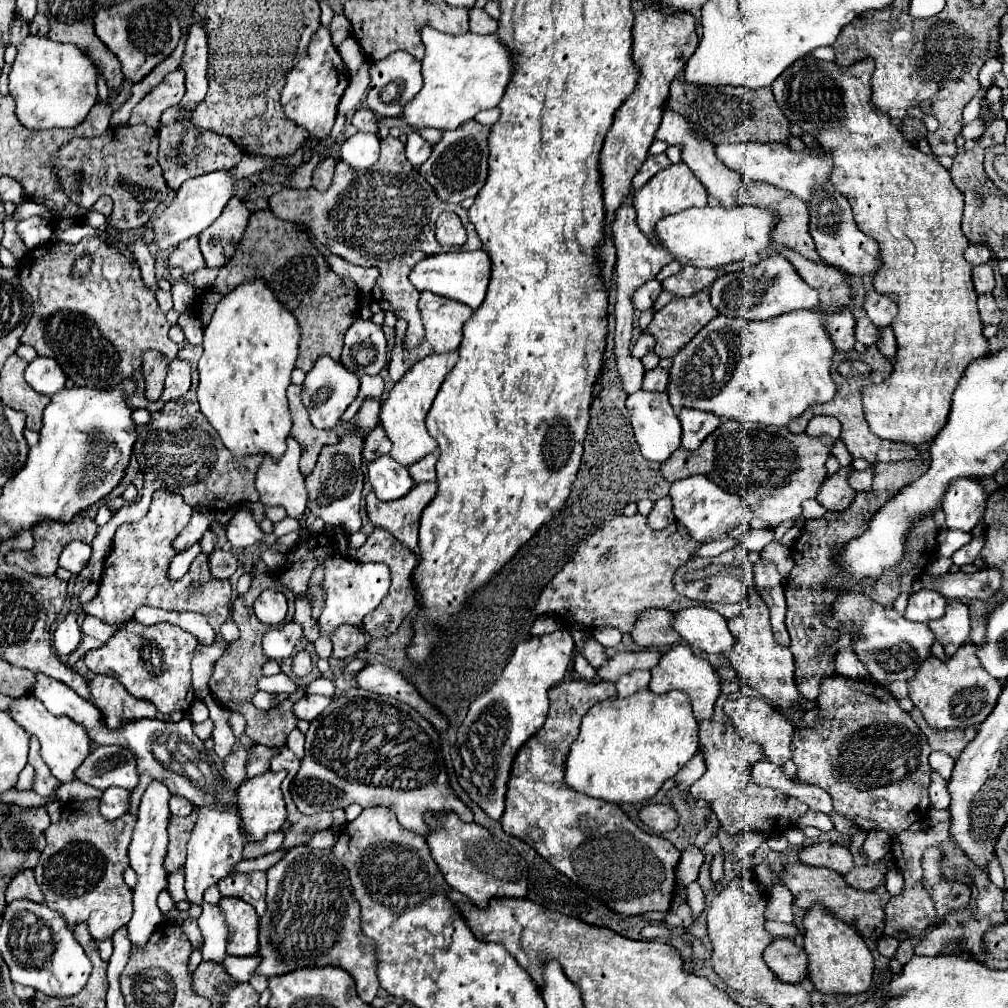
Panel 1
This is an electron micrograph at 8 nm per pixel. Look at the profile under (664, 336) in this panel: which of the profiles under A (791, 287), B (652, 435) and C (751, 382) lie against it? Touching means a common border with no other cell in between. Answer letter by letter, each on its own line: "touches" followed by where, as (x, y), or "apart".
A: touches (711, 303)
B: apart
C: touches (695, 335)

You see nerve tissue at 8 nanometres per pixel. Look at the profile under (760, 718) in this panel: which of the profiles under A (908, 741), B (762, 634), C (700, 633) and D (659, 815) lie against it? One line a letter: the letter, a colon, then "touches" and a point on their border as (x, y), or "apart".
A: touches (790, 743)
B: touches (775, 706)
C: apart
D: apart

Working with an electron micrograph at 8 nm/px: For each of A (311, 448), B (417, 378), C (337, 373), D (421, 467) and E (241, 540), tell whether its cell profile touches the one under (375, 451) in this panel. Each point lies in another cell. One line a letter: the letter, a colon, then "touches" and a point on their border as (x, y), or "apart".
A: apart
B: touches (387, 437)
C: apart
D: apart
E: apart

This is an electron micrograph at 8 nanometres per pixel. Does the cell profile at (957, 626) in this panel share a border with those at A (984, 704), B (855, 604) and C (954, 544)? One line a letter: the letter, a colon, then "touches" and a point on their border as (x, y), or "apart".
A: touches (958, 648)
B: touches (931, 631)
C: apart

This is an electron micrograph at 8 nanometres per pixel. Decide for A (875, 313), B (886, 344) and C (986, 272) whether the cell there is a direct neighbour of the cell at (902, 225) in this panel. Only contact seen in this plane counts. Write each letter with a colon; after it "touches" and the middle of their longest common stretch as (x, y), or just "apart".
A: touches (895, 301)
B: touches (895, 340)
C: touches (972, 282)

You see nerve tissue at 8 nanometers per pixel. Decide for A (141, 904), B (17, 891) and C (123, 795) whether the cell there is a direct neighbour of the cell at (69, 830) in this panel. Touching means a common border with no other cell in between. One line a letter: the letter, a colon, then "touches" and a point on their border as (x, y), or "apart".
A: touches (130, 840)
B: touches (38, 885)
C: touches (105, 817)

